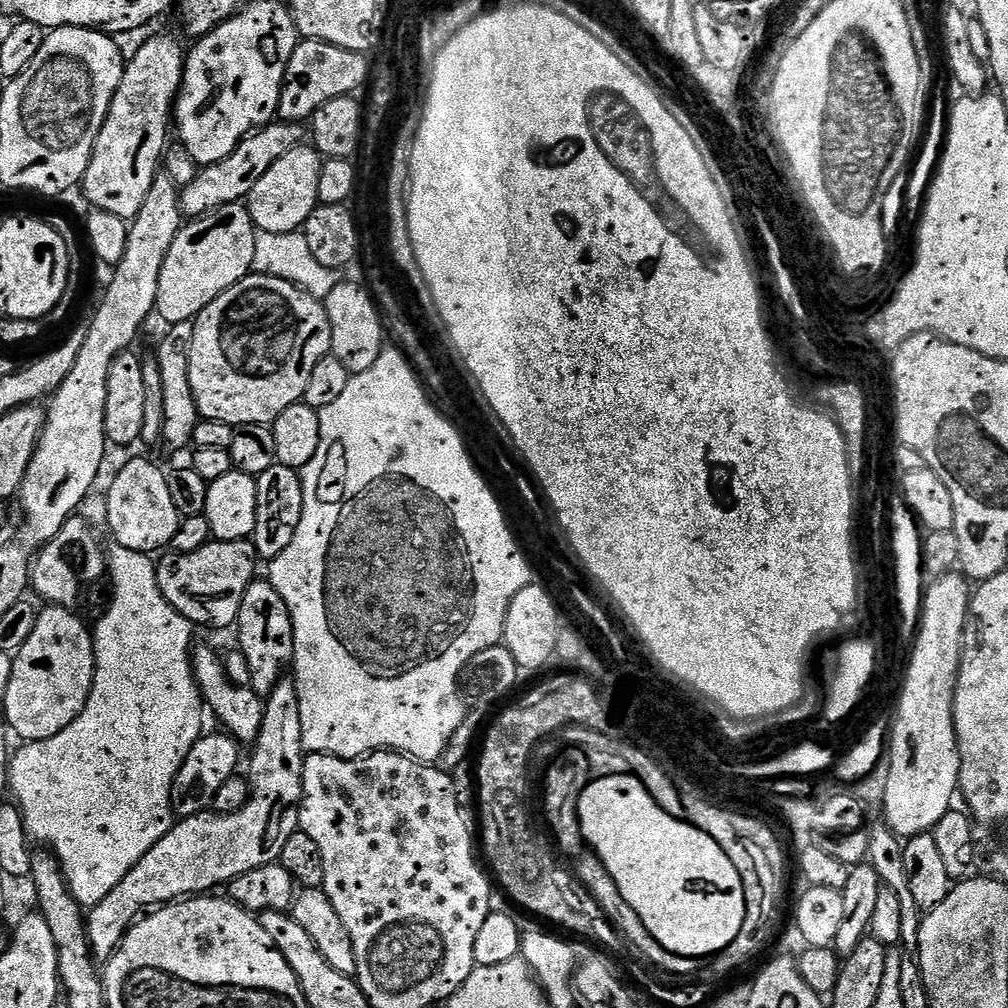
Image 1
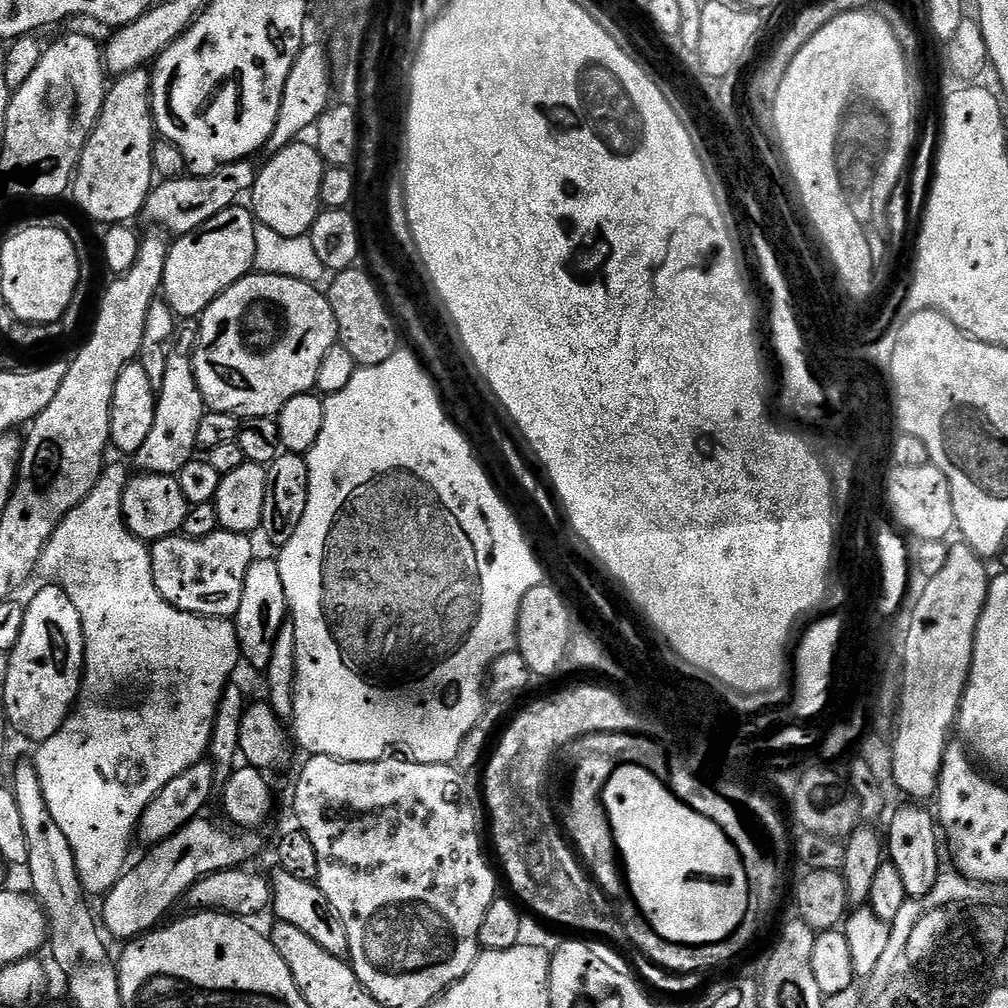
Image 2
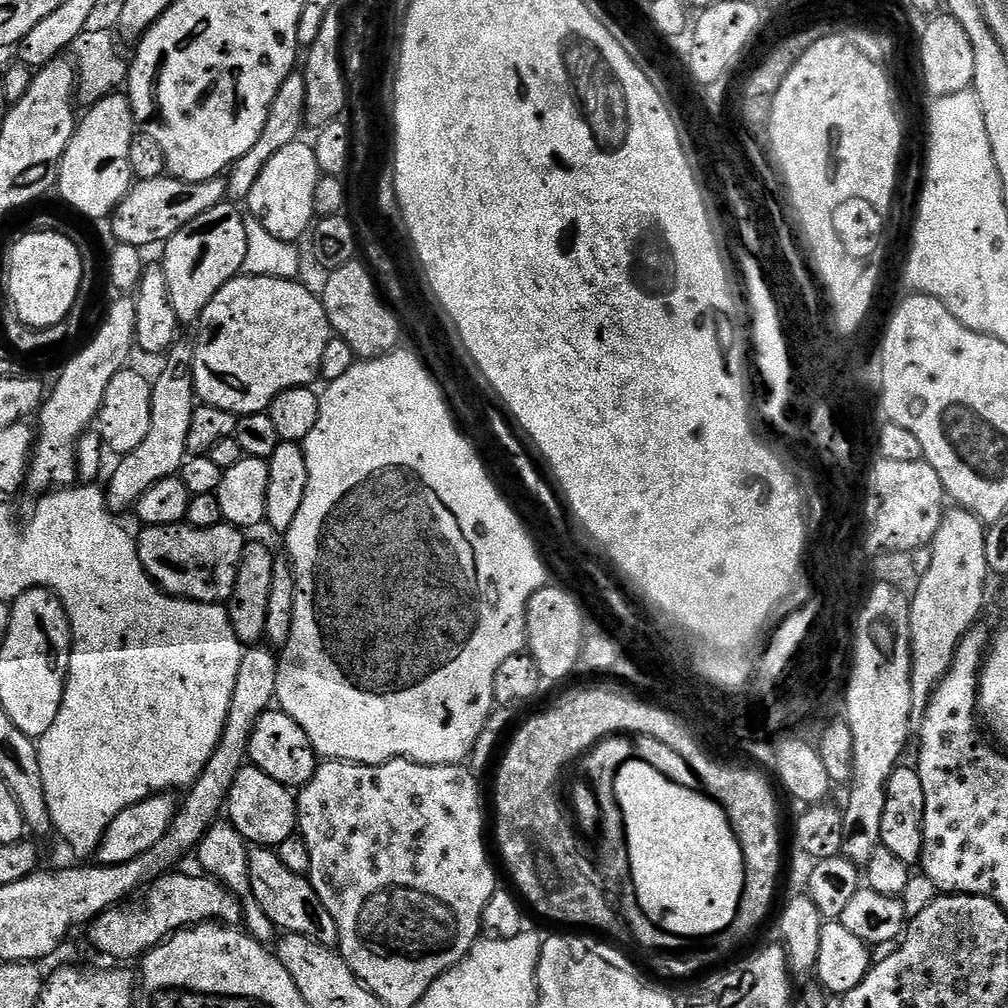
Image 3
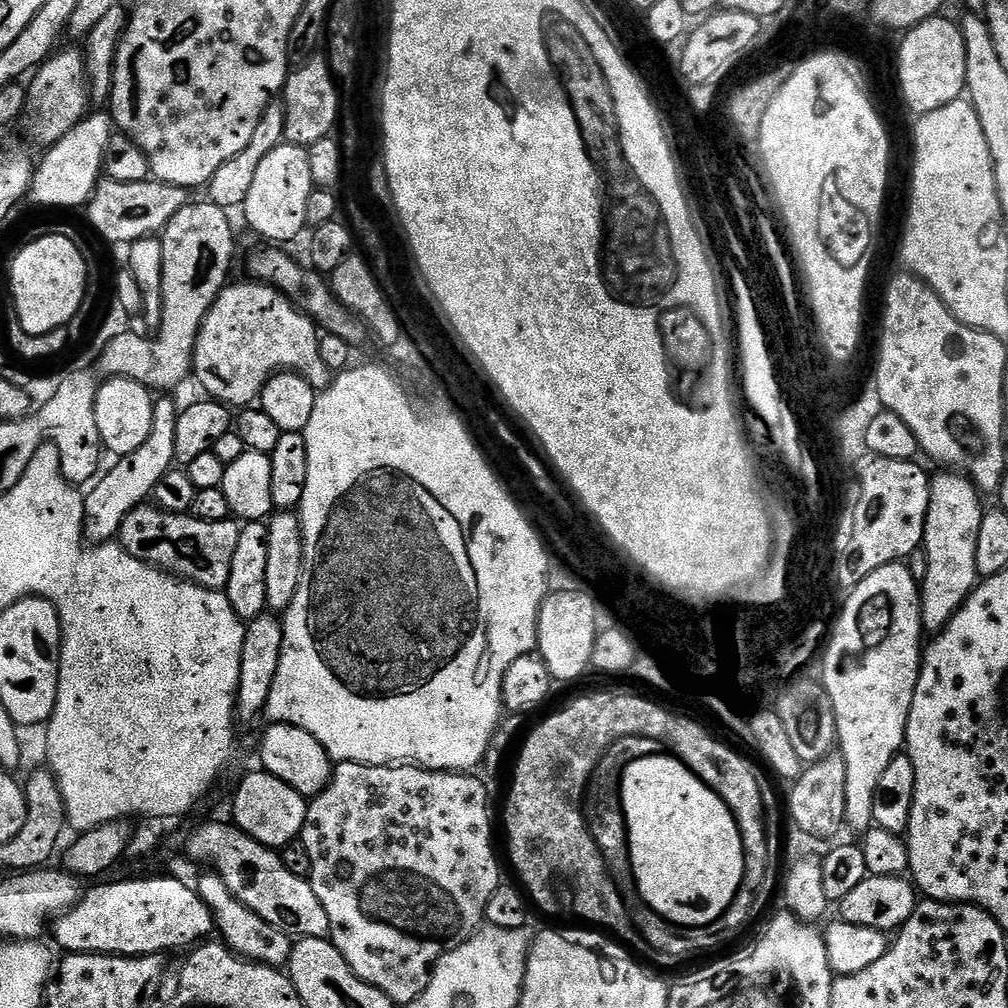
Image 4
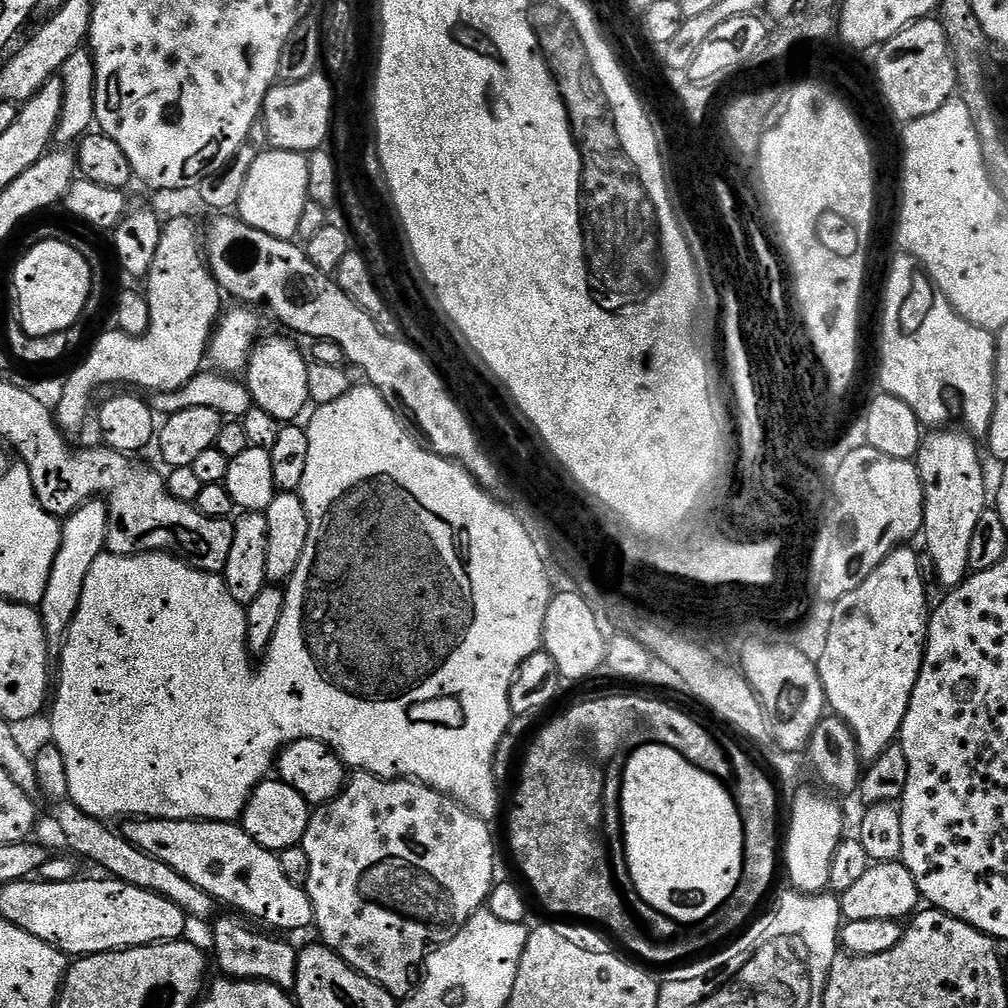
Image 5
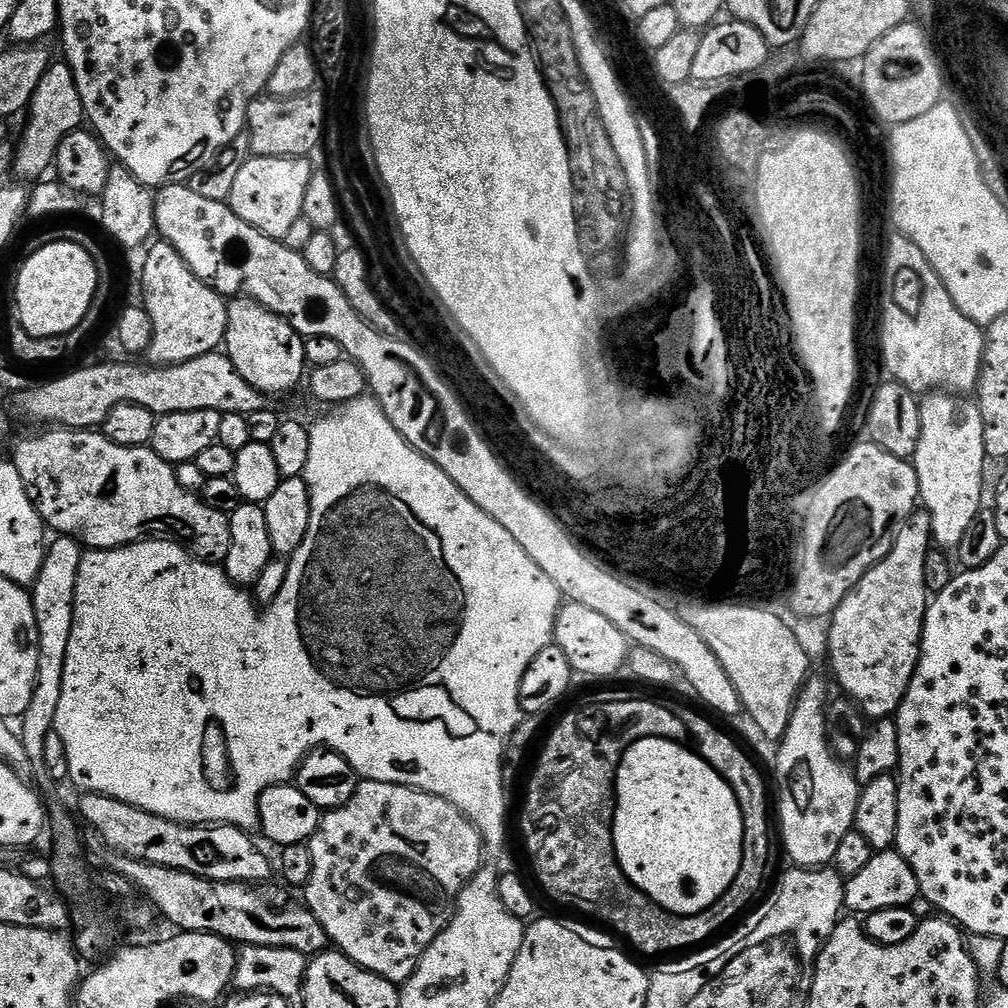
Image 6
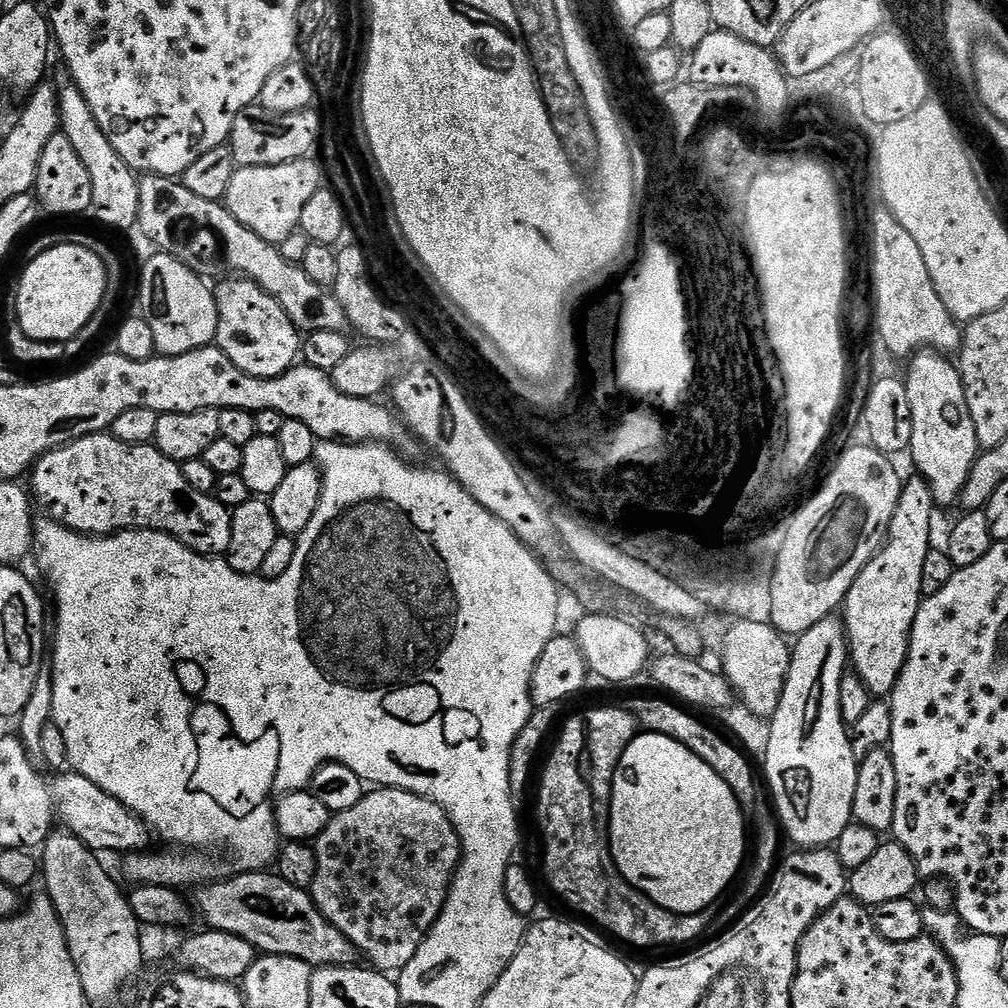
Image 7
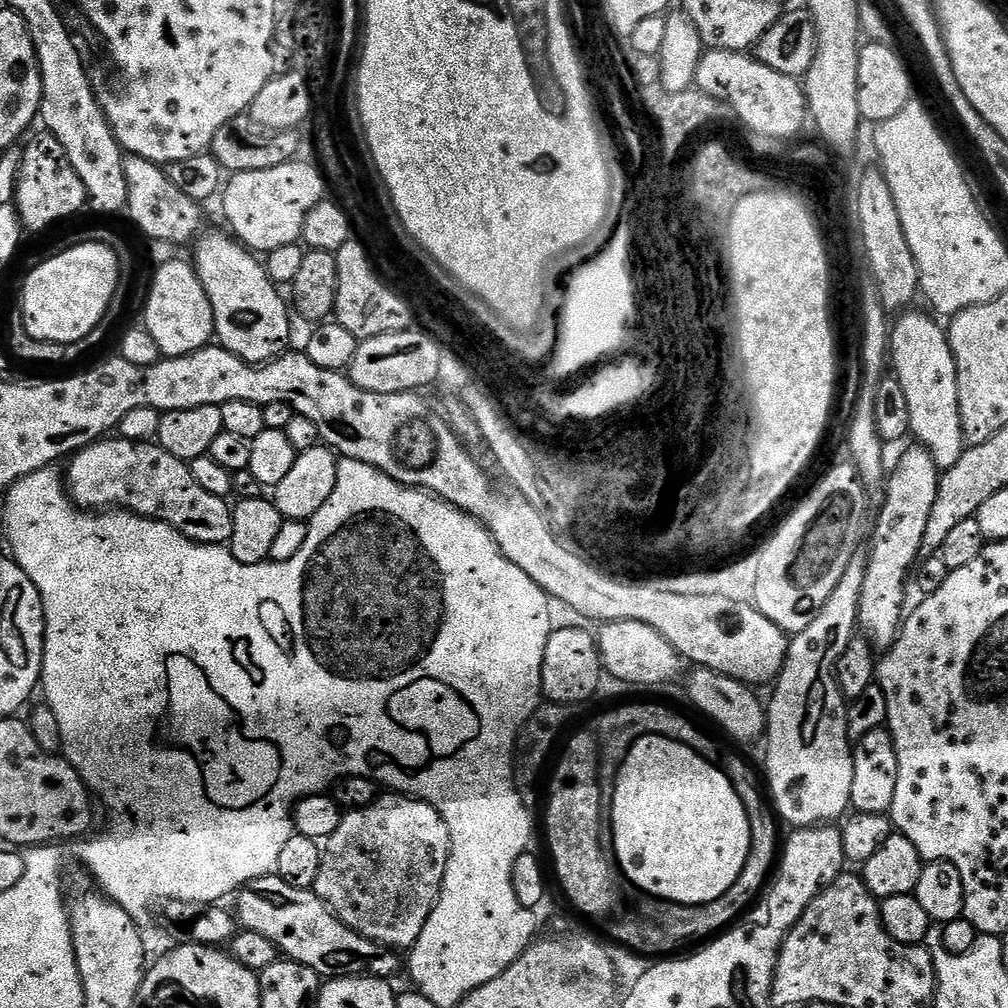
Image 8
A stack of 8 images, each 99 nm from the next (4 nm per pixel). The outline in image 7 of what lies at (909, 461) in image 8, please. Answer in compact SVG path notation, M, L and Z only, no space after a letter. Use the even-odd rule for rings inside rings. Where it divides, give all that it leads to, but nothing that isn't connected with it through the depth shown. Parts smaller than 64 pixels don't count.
M919 474L913 477L913 480L904 480L904 489L898 498L898 510L894 510L894 518L890 522L888 538L883 548L865 566L862 574L858 574L842 605L842 623L848 638L851 667L862 678L862 682L866 682L866 686L876 698L891 697L894 686L902 674L902 666L908 657L914 618L925 595L924 567L928 564L928 547L932 544L932 515L938 511L938 505L924 477Z

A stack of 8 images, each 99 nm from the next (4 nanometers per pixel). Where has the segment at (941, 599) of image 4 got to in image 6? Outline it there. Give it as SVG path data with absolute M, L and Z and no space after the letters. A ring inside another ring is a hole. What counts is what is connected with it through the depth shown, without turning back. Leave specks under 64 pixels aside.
M937 391L923 397L920 417L922 430L914 457L920 487L919 503L923 511L930 514L933 541L948 550L955 550L985 503L986 457L980 405L960 394Z

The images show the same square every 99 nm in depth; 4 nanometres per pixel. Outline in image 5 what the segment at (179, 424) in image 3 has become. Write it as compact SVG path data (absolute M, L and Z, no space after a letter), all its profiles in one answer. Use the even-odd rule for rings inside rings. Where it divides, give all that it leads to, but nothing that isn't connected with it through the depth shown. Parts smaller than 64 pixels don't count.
M93 498L81 504L66 517L60 530L60 545L58 554L50 566L50 578L46 582L46 590L42 594L38 611L42 618L42 626L46 634L49 657L59 657L64 649L64 642L68 639L68 631L74 622L74 614L78 614L78 606L82 602L82 590L86 586L86 574L90 574L90 566L98 557L105 555L108 546L108 505L103 499Z

